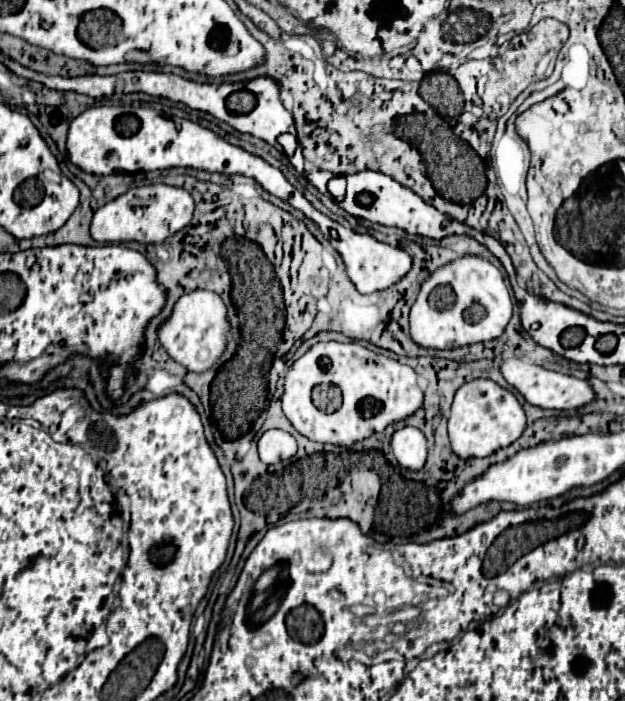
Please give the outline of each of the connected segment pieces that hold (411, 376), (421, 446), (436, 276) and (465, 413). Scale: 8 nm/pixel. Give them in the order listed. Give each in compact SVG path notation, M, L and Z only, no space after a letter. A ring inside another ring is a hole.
M325 342L315 344L293 362L285 376L281 402L287 420L299 434L315 442L351 446L373 432L381 432L387 424L413 414L423 402L423 392L417 386L417 374L411 366L363 348L359 342ZM321 380L339 386L343 392L343 404L333 414L317 410L311 402L311 388Z
M403 426L395 430L391 438L391 448L397 462L407 470L419 470L427 458L427 442L419 428Z
M467 254L437 268L421 284L417 300L411 308L411 338L419 346L435 350L495 340L503 334L507 322L511 320L511 308L511 296L501 272L489 260L477 254ZM473 302L481 302L487 308L487 316L477 324L467 324L463 320L463 310Z
M475 378L465 382L455 394L449 416L449 440L453 452L461 458L483 458L517 440L525 430L525 422L525 412L515 394L489 378Z

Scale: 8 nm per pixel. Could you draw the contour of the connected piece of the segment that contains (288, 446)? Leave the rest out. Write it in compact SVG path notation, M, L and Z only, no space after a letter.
M279 428L265 430L259 438L259 458L265 464L277 464L281 460L293 458L297 452L295 438Z

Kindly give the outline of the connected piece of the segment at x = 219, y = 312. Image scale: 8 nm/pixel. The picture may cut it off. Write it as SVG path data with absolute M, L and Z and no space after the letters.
M193 290L183 294L175 302L171 316L157 328L157 336L161 346L175 362L183 364L187 370L203 372L213 364L217 364L219 358L223 356L227 344L227 330L229 330L229 320L223 300L215 292Z

